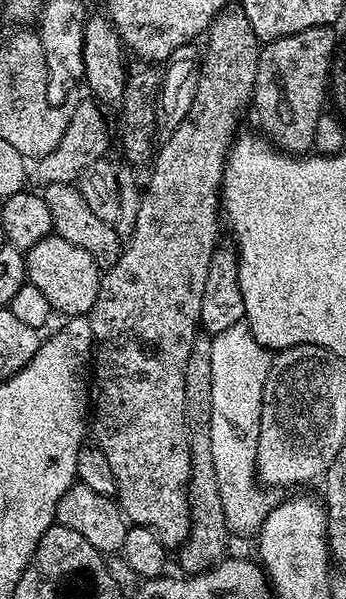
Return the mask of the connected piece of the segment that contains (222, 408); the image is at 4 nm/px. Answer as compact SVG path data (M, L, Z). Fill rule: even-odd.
M243 323L214 334L211 351L211 453L226 530L232 536L251 537L259 533L273 508L270 492L259 486L256 476L263 383L266 382L271 361L270 350L259 344Z

